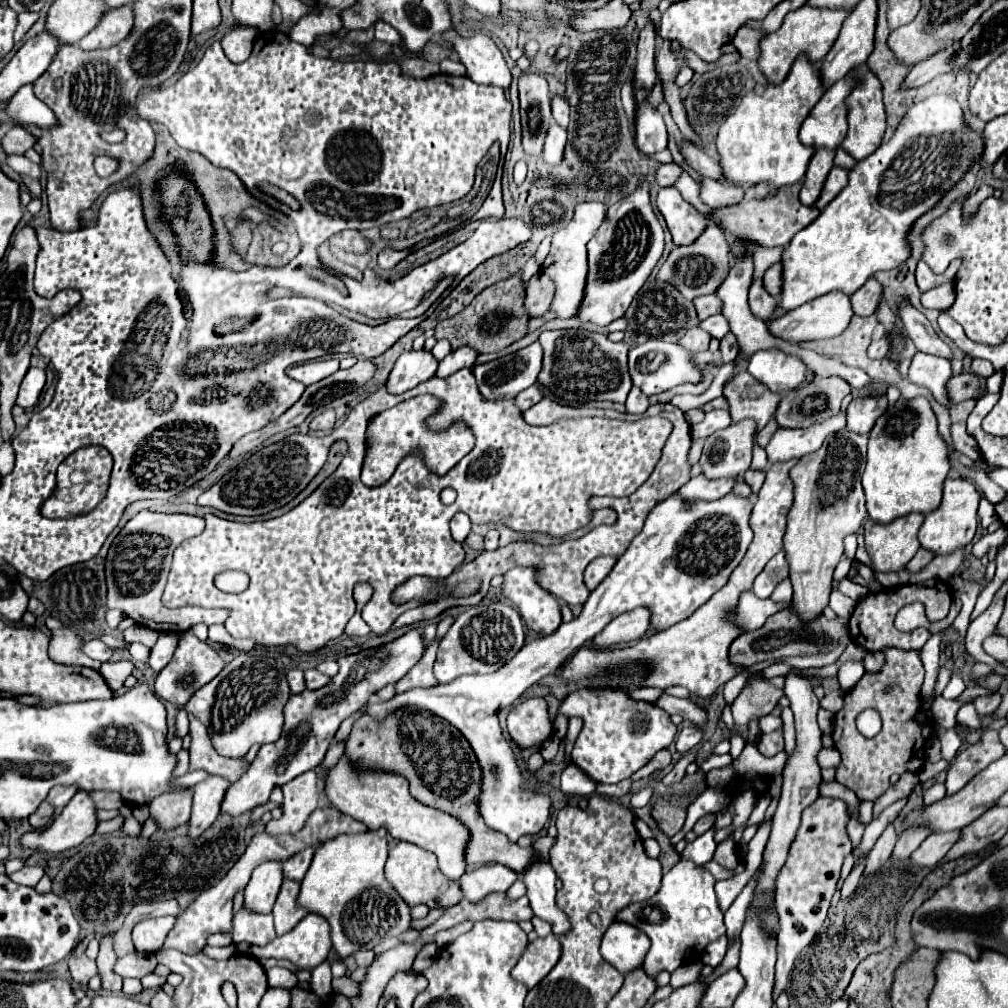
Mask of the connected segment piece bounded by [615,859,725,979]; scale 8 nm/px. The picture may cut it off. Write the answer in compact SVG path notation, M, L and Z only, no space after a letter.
M681 859L667 875L663 875L661 891L647 901L629 903L623 907L615 921L629 923L643 931L651 939L651 949L645 961L645 973L657 979L661 971L673 973L683 963L691 963L701 957L705 947L725 933L723 913L715 899L715 877L689 859Z

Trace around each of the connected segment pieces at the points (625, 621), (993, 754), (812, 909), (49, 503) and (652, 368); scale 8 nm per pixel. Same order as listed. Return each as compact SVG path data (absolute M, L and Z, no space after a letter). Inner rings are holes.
M637 607L633 611L621 613L593 639L593 645L611 647L619 643L637 641L647 633L649 619L651 619L651 611L645 607Z
M985 729L979 745L967 747L951 761L951 767L947 771L947 781L945 781L945 795L947 797L955 795L979 771L983 771L989 763L997 761L1003 753L1005 753L1005 747L999 741L999 733L995 729Z
M819 797L803 811L801 827L793 847L789 851L789 859L777 877L777 913L779 913L779 931L777 931L777 971L775 971L775 987L773 1001L785 991L787 979L799 951L811 943L813 935L821 929L827 909L831 905L831 897L837 889L841 865L847 853L851 853L851 841L845 833L845 825L849 815L845 815L847 805L841 799Z
M85 447L69 455L57 468L57 487L51 497L41 505L41 515L49 519L67 519L85 511L91 511L109 487L113 459L103 447Z
M651 339L629 351L629 373L633 385L637 385L645 395L657 395L677 387L679 383L699 383L703 379L699 365L693 361L687 349L683 349L679 343L667 343L661 339ZM657 353L665 355L665 361L659 367L657 367Z

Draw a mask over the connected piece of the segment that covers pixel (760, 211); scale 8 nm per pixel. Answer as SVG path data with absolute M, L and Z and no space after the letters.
M757 183L757 185L747 187L745 199L739 205L717 209L715 217L719 219L721 229L725 231L729 239L741 237L759 247L777 247L777 245L787 247L793 235L801 231L803 227L807 227L819 215L815 207L801 205L799 189L801 189L801 183L795 183L795 185L785 185L779 191L771 193L767 183Z

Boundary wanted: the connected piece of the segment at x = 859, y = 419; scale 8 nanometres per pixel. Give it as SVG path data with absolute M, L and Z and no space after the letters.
M857 397L847 407L847 427L857 433L869 433L873 423L885 413L887 397Z

